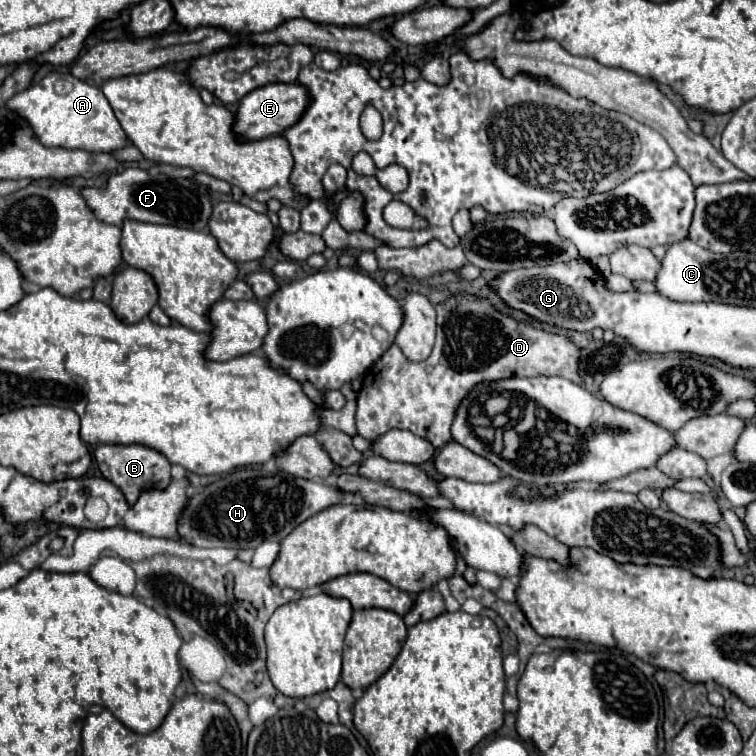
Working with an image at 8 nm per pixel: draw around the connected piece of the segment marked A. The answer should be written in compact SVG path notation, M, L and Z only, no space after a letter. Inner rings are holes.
M50 71L38 83L10 97L6 101L6 107L10 111L16 111L18 115L24 115L32 131L36 131L36 139L40 139L40 143L44 143L46 147L110 153L114 149L130 145L104 93L66 71Z

